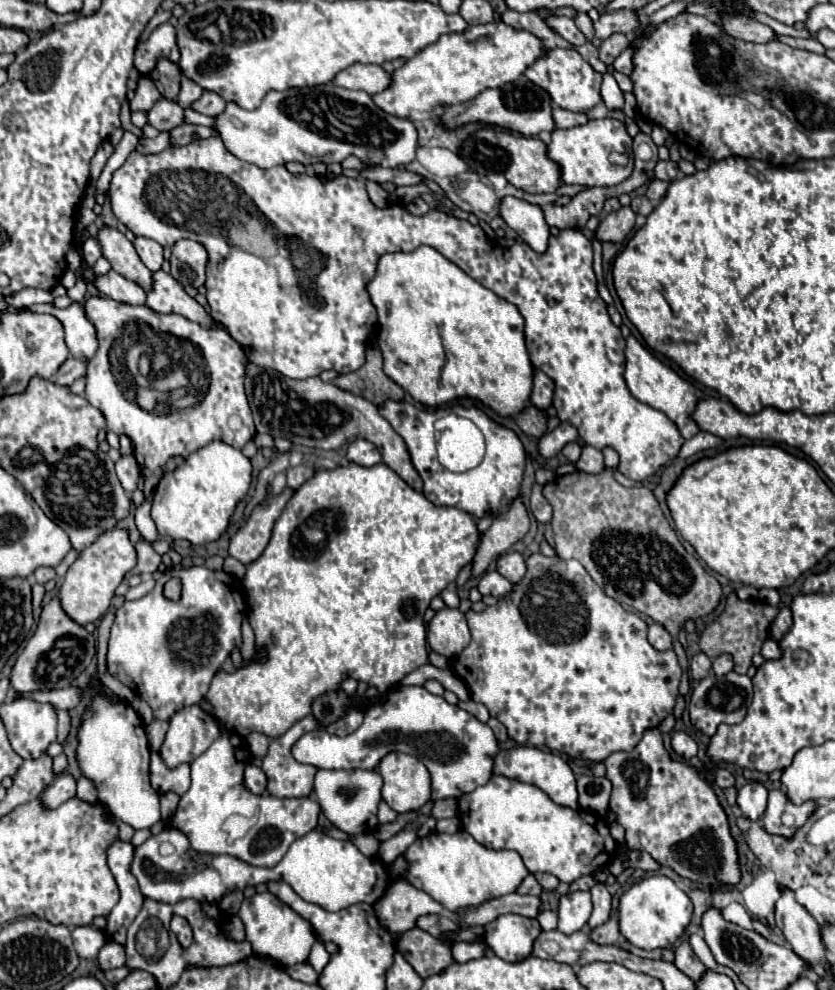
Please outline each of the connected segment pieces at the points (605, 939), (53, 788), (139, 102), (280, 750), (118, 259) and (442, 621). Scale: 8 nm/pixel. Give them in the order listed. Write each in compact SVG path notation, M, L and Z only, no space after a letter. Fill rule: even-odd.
M611 918L609 922L597 926L597 930L591 930L589 936L597 944L617 944L619 936L621 936L621 932L619 932L619 920Z
M65 772L55 778L55 782L41 794L41 798L43 798L45 806L57 808L59 804L63 804L65 800L75 796L75 788L77 788L77 780Z
M141 76L139 82L137 82L137 90L135 90L135 96L130 101L130 112L137 112L137 110L143 110L147 112L149 108L153 108L153 104L161 98L157 86L153 84L151 78L147 76Z
M305 716L303 720L295 722L283 736L279 738L273 738L271 744L269 744L269 752L265 754L263 758L263 772L267 774L267 792L271 796L277 796L277 798L299 798L299 796L309 796L311 790L313 790L313 778L315 778L315 772L317 768L313 766L305 766L305 764L299 764L293 756L291 756L291 746L307 732L319 728L317 722L311 718L311 716Z
M103 226L97 232L97 242L101 246L103 256L109 260L115 272L123 274L125 278L137 282L141 288L149 290L151 270L141 262L133 244L125 238L125 234L121 234L117 228Z
M443 608L429 622L429 646L447 658L457 656L469 644L469 638L471 634L465 622L465 614L459 610Z

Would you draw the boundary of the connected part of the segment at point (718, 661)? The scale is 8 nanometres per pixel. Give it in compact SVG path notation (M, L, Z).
M721 654L721 656L717 656L717 658L713 660L713 672L715 672L717 676L725 676L725 674L729 674L731 670L733 670L733 660L731 660L729 654Z

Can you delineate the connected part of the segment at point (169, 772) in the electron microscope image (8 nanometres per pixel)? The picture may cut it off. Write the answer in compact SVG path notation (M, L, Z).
M159 752L151 754L151 786L159 792L175 792L183 796L189 790L189 764L179 764L175 768L169 768Z

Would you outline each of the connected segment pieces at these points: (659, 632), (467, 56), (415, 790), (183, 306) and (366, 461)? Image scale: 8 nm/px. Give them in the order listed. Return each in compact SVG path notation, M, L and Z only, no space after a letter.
M651 624L651 626L649 626L647 638L649 638L649 644L651 644L655 650L665 652L665 650L671 648L671 636L669 636L669 632L667 632L663 626L659 626L659 624Z
M491 22L481 26L469 26L463 34L445 34L439 38L439 42L429 44L425 50L421 50L417 56L407 60L401 68L397 68L391 74L391 84L383 90L373 94L373 102L387 114L397 118L409 118L411 112L439 112L453 104L463 104L473 98L477 98L485 88L497 88L507 82L517 80L529 64L533 64L537 58L541 58L545 50L541 48L541 40L525 30L513 30L511 26L505 26L503 22Z
M389 752L377 766L383 776L383 800L395 812L421 808L431 796L429 770L411 754Z
M163 270L153 272L153 286L147 294L147 306L161 314L185 316L193 322L201 322L201 326L221 326L205 314L205 308L199 306L171 274Z
M357 438L349 444L347 448L347 458L359 466L375 466L381 462L381 454L379 450L369 442L369 440L363 440L363 438Z

